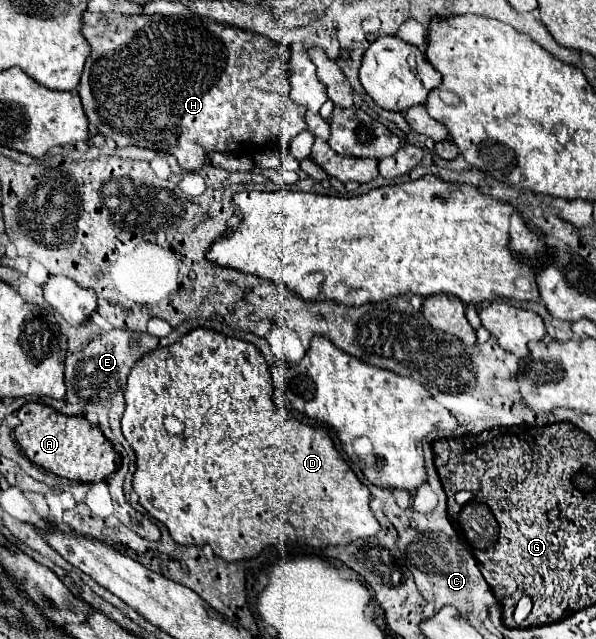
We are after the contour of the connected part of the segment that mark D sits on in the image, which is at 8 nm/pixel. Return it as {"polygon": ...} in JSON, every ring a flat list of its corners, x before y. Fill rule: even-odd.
{"polygon":[[195,329,187,333,181,341,161,347,145,355,137,361,133,371,129,373,129,383,125,389,125,413,121,417,121,431,137,457,137,471,133,475,133,491,139,495,139,505,161,521,171,537,181,545,211,545,215,555,223,561,241,561,257,557,269,545,309,545,309,547,327,547,327,545,349,545,355,539,373,537,379,533,379,523,369,509,369,489,357,479,357,475,349,469,349,465,341,459,329,433,321,427,301,425,293,415,289,415,283,407,273,403,273,383,261,353,245,341,225,337,221,333,209,329],[165,417,175,417,183,423,183,431,179,435,171,435,165,429]]}

